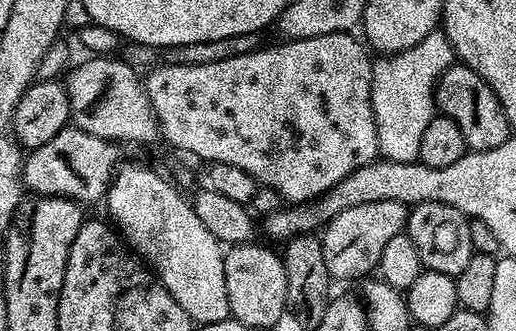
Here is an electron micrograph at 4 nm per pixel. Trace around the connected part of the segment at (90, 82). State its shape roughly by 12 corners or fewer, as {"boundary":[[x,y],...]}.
{"boundary":[[115,55],[65,77],[74,128],[158,142],[146,84]]}

